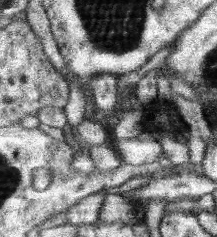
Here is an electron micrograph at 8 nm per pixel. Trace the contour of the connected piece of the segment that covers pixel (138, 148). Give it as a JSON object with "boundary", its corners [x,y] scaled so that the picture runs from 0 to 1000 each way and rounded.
{"boundary":[[[654,557],[627,582],[535,591],[535,599],[562,675],[613,700],[705,692],[733,675],[733,658],[751,641],[742,608],[696,574],[691,557]]]}

